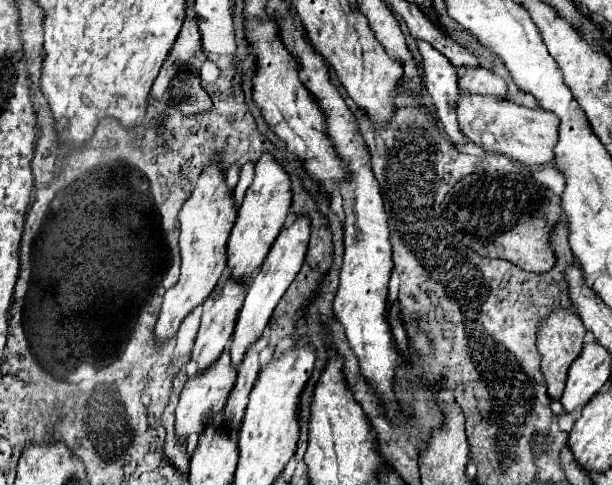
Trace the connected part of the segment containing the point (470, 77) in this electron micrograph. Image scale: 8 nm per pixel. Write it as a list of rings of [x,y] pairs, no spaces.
[[[467,68],[459,78],[461,94],[489,94],[497,98],[507,98],[507,84],[501,76],[487,68]]]

